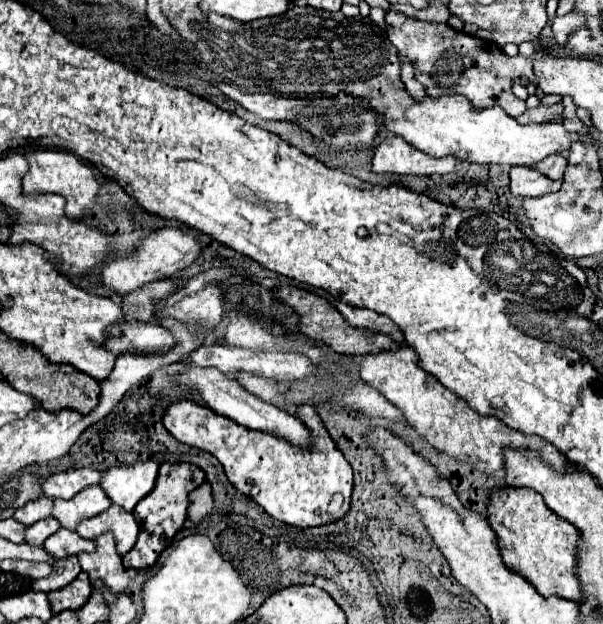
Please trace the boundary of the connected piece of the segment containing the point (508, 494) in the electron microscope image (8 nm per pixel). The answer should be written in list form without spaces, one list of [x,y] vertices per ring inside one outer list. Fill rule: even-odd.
[[[500,488],[488,496],[486,520],[496,534],[502,560],[510,570],[528,578],[528,582],[544,596],[560,596],[580,602],[580,584],[576,578],[576,556],[580,532],[556,516],[530,488]]]

